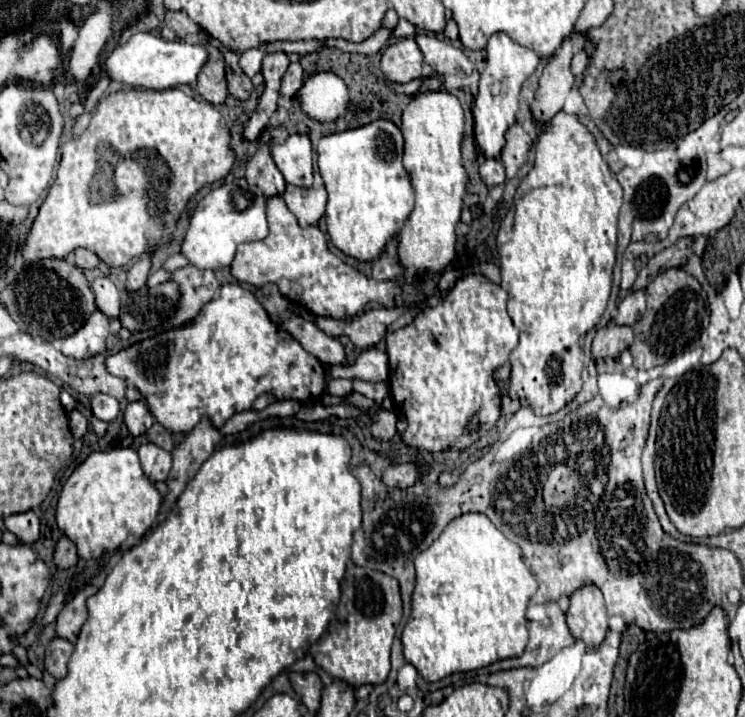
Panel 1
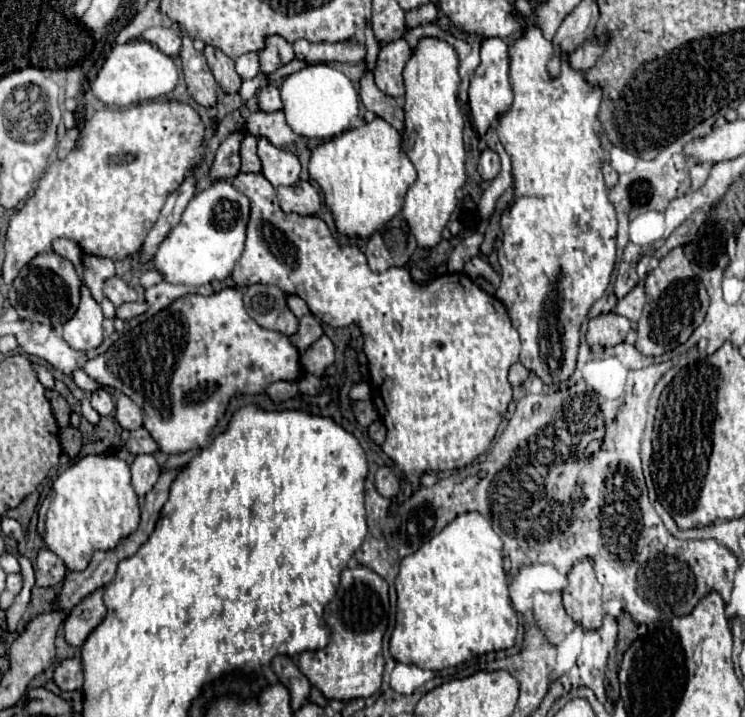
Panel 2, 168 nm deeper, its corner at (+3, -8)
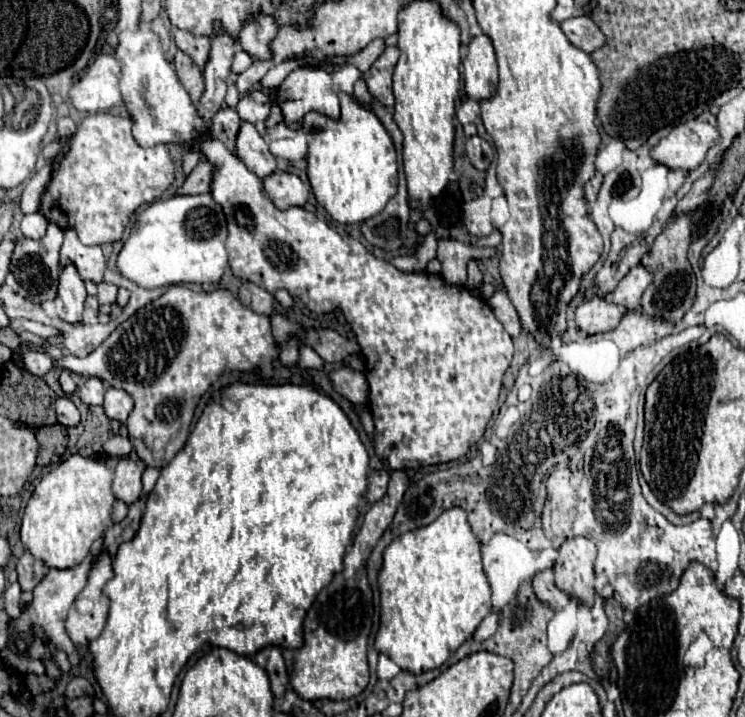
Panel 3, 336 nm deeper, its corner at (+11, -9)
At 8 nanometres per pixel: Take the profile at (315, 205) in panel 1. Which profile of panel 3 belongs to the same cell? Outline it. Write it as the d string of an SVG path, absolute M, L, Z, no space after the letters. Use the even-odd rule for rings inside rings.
M273 172L263 178L265 194L279 210L287 210L289 206L303 206L309 196L309 188L301 182L297 174L289 172Z

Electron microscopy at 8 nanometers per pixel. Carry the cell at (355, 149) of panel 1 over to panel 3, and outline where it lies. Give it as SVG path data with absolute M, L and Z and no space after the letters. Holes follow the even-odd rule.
M339 94L341 100L341 116L337 120L327 118L319 112L309 112L303 118L301 130L307 132L307 176L313 188L317 202L331 214L333 220L341 224L357 224L367 218L379 214L389 198L397 194L397 156L393 148L393 140L375 116L375 112L367 110L355 96Z

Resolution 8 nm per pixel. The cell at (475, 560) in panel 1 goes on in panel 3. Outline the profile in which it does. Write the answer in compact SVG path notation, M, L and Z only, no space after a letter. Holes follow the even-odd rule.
M449 508L431 524L421 526L421 530L409 530L393 538L383 550L377 586L381 592L381 620L375 648L411 674L439 668L467 638L473 636L481 620L491 612L491 590L481 564L481 544L473 536L467 514L461 508Z

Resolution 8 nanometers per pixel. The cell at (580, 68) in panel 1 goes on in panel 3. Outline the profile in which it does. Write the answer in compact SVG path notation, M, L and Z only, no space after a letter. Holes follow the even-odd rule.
M581 16L581 18L569 18L565 22L561 22L561 30L565 32L565 36L581 50L585 52L593 52L597 48L601 48L605 44L605 36L603 32L599 30L599 26L587 18L587 16Z

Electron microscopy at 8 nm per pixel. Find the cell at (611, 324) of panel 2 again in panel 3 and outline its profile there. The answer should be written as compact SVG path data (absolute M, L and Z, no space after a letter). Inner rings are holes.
M593 296L581 302L575 310L575 322L585 334L597 334L613 330L621 320L621 310L617 304L607 302L603 296Z

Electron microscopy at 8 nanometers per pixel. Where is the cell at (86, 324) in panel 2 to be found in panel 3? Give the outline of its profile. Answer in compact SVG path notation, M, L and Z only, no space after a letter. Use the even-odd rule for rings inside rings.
M73 264L63 266L59 276L59 286L57 286L57 298L55 298L57 316L71 324L81 322L85 296L87 296L85 284L77 274L77 268Z

